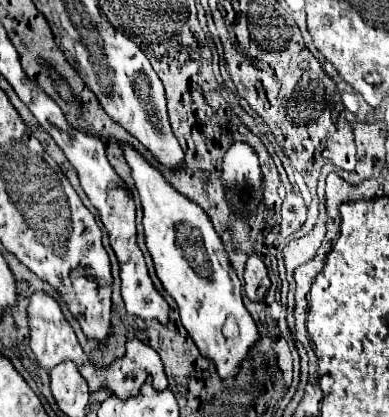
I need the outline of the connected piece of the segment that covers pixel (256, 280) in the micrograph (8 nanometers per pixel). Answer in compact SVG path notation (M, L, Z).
M251 254L249 260L247 260L247 266L245 266L245 292L251 300L263 300L269 286L271 286L271 280L267 276L267 268L263 264L263 260L257 256L257 254Z

